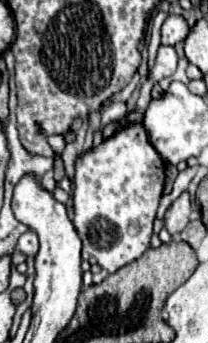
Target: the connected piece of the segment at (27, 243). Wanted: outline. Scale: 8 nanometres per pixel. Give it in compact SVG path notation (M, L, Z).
M28 230L26 234L22 234L16 248L18 248L22 254L26 254L26 256L36 256L36 252L38 252L38 240L36 240L36 234L34 234L32 230Z

